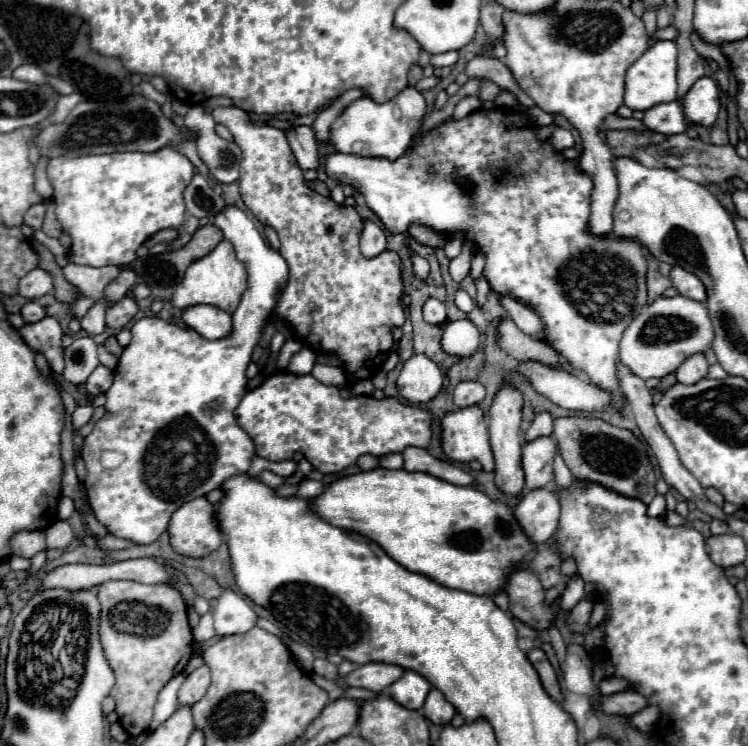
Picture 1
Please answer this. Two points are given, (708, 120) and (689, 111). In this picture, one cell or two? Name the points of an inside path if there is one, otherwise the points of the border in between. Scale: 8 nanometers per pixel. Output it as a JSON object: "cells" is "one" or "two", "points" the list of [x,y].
{"cells":"one","points":[[708,116]]}

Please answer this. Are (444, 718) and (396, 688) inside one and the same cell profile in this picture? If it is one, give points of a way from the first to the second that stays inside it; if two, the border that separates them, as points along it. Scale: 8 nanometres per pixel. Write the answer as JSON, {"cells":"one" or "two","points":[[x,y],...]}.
{"cells":"two","points":[[421,711],[422,707],[424,706],[424,703],[426,702],[426,697],[428,696],[428,693],[433,688]]}

